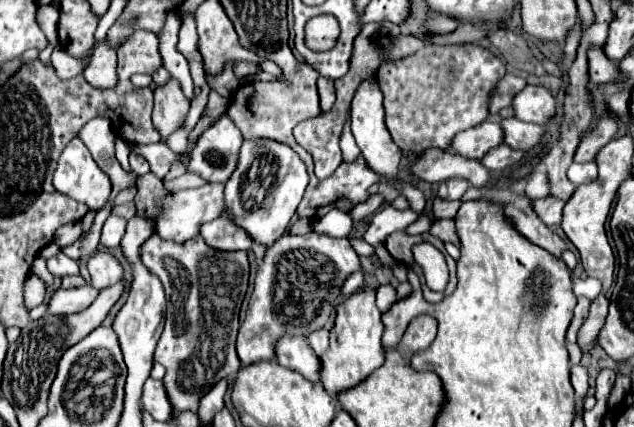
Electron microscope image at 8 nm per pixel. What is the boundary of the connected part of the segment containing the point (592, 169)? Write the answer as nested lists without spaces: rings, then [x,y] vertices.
[[[595,161],[589,163],[573,163],[567,171],[567,177],[573,185],[583,185],[583,183],[591,183],[593,179],[597,179],[597,165]]]

